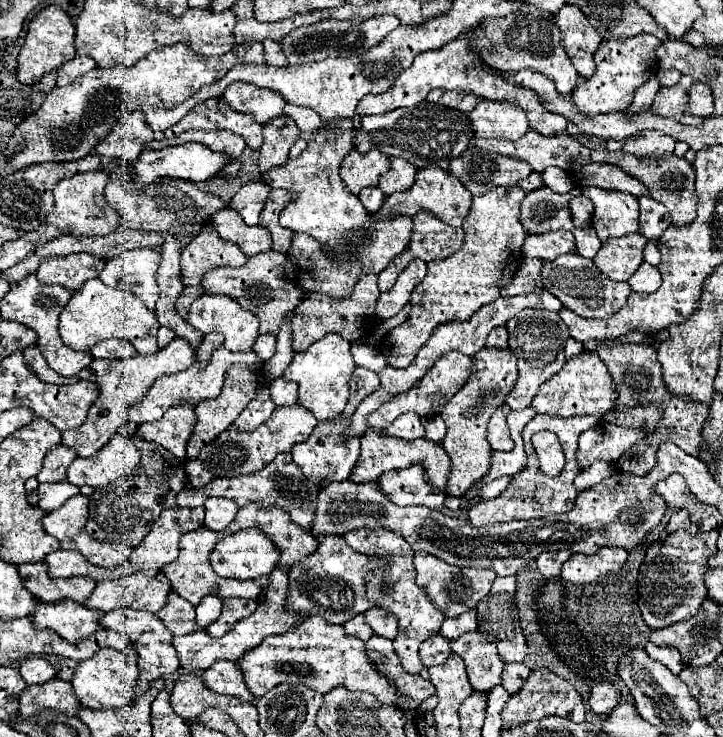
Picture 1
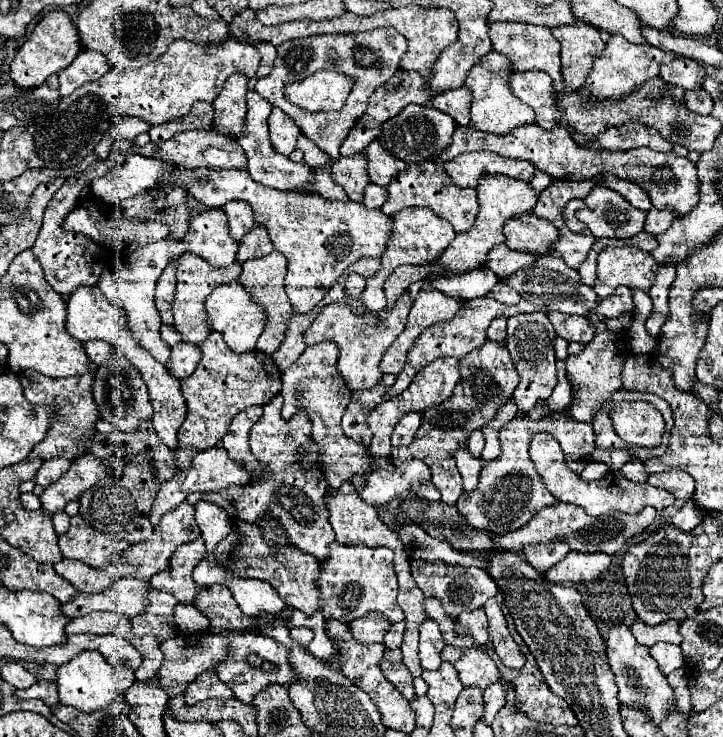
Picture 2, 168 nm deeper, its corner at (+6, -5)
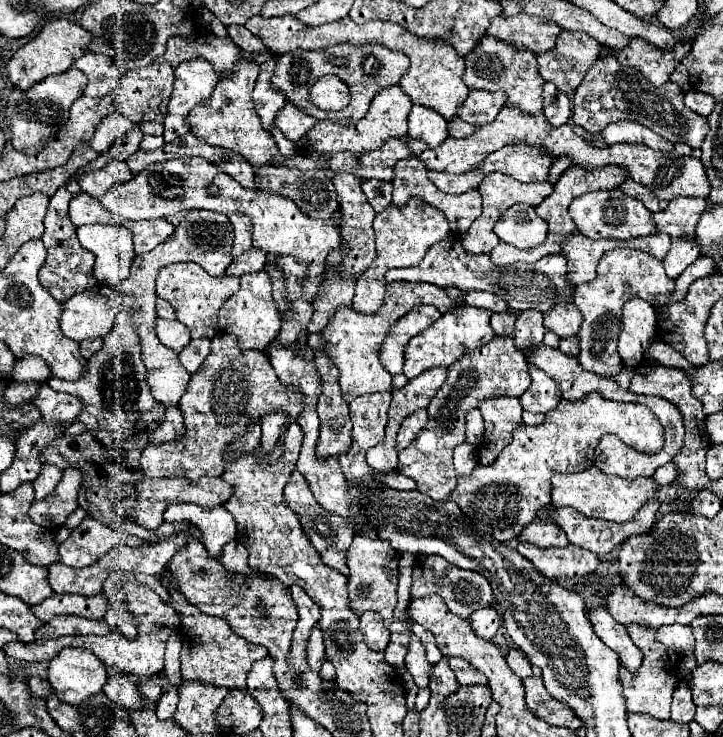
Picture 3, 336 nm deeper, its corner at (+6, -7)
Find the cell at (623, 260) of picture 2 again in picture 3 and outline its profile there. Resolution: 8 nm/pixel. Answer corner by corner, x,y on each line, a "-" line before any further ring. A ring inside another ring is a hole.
636,249
610,251
600,259
598,277
590,283
582,283
574,289
574,305
580,309
584,321
578,331
580,355
578,361
586,371
594,371
602,377
614,377
622,371
622,359
616,351
620,325
622,325
622,305
628,299
644,299
652,307
662,307
674,293
674,279
664,273
662,261
654,259

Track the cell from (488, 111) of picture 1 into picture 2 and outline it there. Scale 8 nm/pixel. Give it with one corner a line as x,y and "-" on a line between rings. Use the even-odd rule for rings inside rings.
490,51
486,59
482,59
478,65
472,67
472,71
466,77
466,87
472,89
472,117
470,117
470,127
484,131
484,133
494,133
494,135
506,135
518,129
520,125
534,123
534,111
528,105
522,105
518,97
514,97
508,77
512,69
506,57
500,57
500,53

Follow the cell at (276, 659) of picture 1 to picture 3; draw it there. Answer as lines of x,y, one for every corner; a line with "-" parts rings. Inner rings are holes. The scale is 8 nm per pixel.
170,591
170,605
182,617
182,651
180,651
180,661
182,661
182,677
186,681
200,681
206,685
216,685
216,687
226,687
226,689
246,689
246,675
252,667
254,661
264,659
268,651
262,645
254,645
240,635
236,635
226,619
220,617
210,617
204,615
197,607
190,604
180,591

